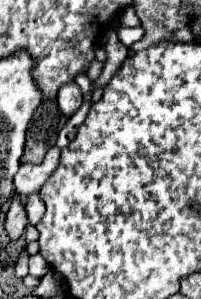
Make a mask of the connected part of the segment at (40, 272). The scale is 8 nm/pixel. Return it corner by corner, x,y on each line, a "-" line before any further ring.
37,253
37,255
33,255
31,259
29,259
29,275
33,275
33,277
43,277
45,273
49,271
49,265
47,265
47,261

